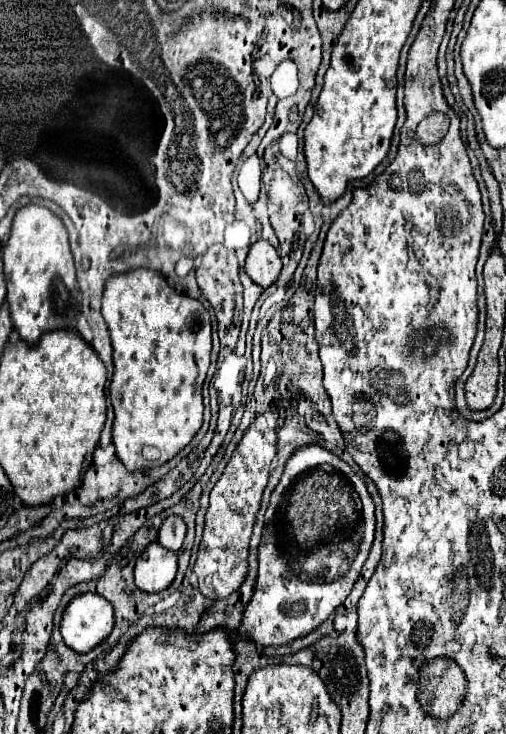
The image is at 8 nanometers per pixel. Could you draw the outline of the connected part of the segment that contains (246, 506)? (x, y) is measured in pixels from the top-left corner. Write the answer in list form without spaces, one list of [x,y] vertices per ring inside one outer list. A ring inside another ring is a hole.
[[[257,416],[249,430],[237,444],[233,458],[229,460],[225,472],[211,490],[211,502],[205,518],[203,540],[199,546],[199,558],[195,562],[195,574],[199,578],[199,590],[203,596],[217,600],[233,594],[249,570],[249,544],[255,524],[257,510],[261,506],[263,490],[269,482],[271,460],[277,454],[275,430],[267,426],[265,416]]]

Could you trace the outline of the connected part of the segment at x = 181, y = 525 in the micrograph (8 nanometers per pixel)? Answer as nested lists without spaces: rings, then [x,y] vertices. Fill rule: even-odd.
[[[167,516],[161,530],[159,530],[159,544],[177,552],[185,540],[187,524],[181,516]]]

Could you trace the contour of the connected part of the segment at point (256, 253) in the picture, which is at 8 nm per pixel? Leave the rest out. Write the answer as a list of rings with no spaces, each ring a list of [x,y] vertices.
[[[257,240],[251,244],[245,270],[253,278],[253,282],[269,288],[281,274],[281,258],[267,240]]]

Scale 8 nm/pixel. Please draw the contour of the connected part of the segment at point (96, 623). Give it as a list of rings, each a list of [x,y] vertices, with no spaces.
[[[83,594],[83,596],[73,598],[69,602],[69,606],[65,608],[63,622],[61,622],[61,634],[69,648],[73,648],[79,654],[87,654],[97,644],[101,644],[109,638],[113,626],[115,626],[115,616],[113,616],[111,602],[103,600],[99,594]]]

